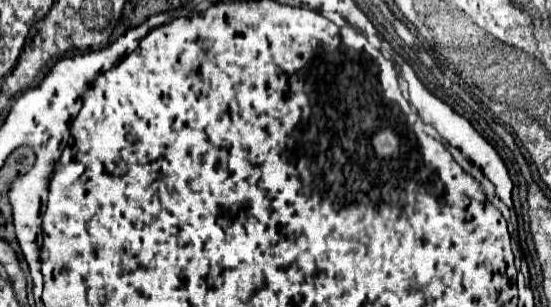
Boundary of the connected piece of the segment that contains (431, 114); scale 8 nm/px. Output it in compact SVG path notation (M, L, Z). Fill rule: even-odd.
M403 63L403 65L399 65L399 67L401 67L401 79L407 81L407 85L411 85L409 103L417 109L421 121L427 125L431 125L431 127L435 127L435 131L446 139L451 147L459 149L475 167L479 167L479 169L489 177L489 181L495 185L497 197L499 197L509 209L513 209L513 203L511 203L511 189L513 189L513 183L511 183L509 173L507 173L507 167L503 165L503 161L501 161L501 157L497 155L497 151L473 129L473 125L471 125L465 117L457 115L447 103L443 103L443 101L437 99L429 89L425 89L423 83L421 83L421 81L415 77L415 73L409 69L409 65Z

